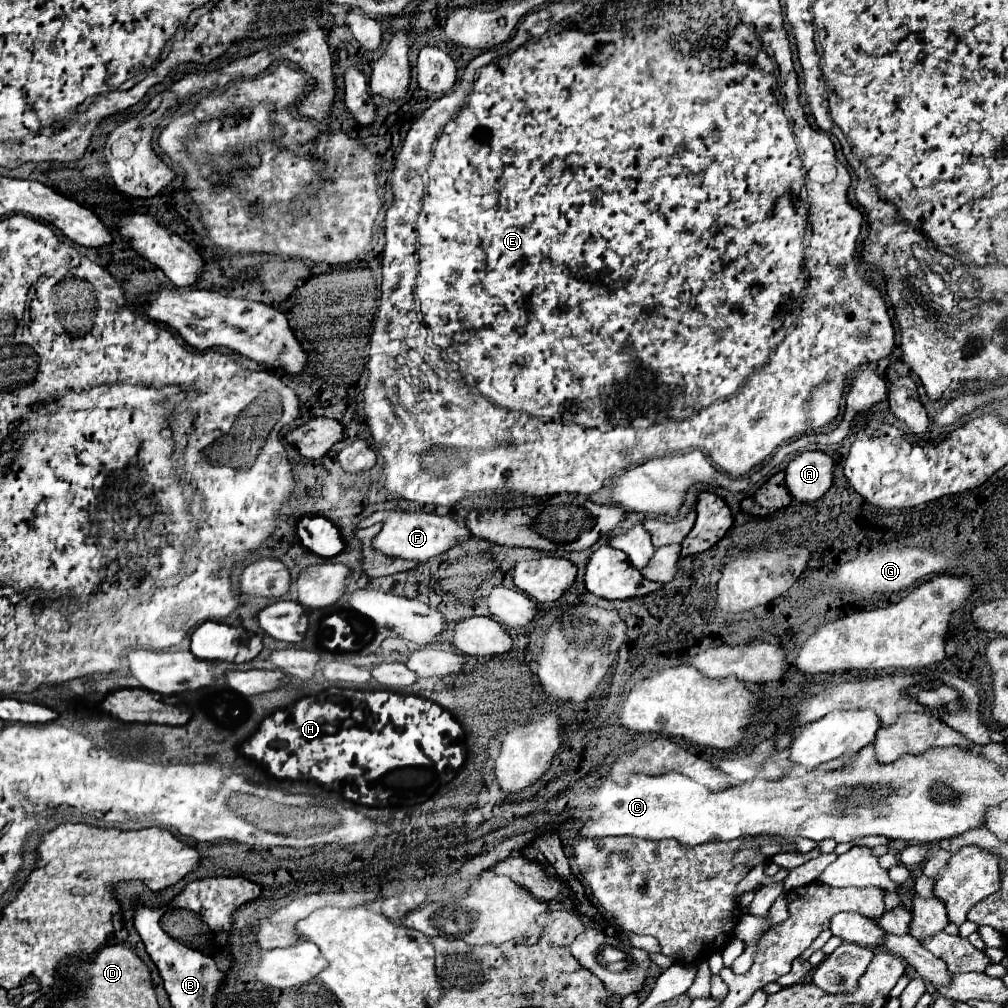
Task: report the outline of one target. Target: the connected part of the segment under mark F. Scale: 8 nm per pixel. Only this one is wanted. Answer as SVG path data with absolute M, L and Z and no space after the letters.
M379 510L371 516L363 518L357 528L371 526L375 522L385 522L383 530L373 538L373 550L389 556L389 558L403 558L403 560L429 560L445 550L449 550L457 540L469 538L469 530L465 526L459 526L449 516L437 516L437 514L423 514L423 512L401 512L401 510Z

